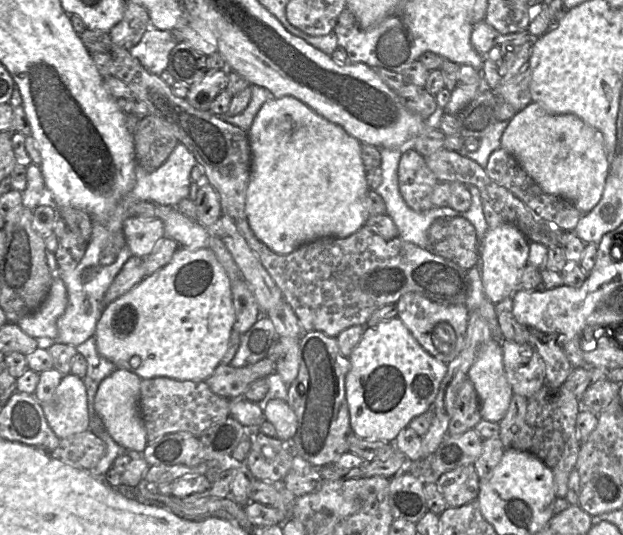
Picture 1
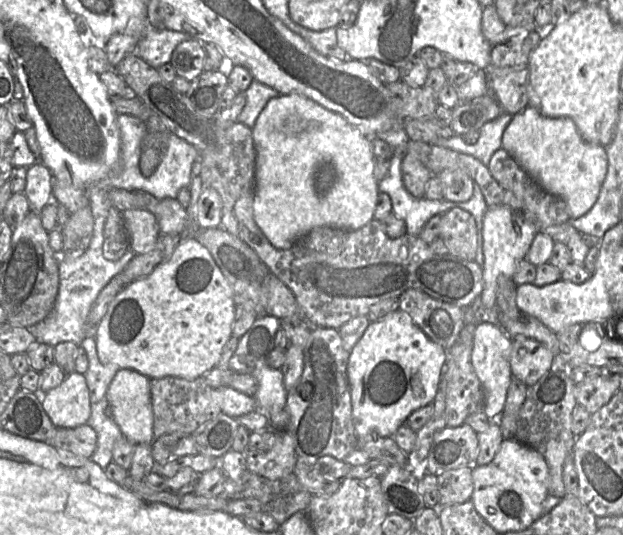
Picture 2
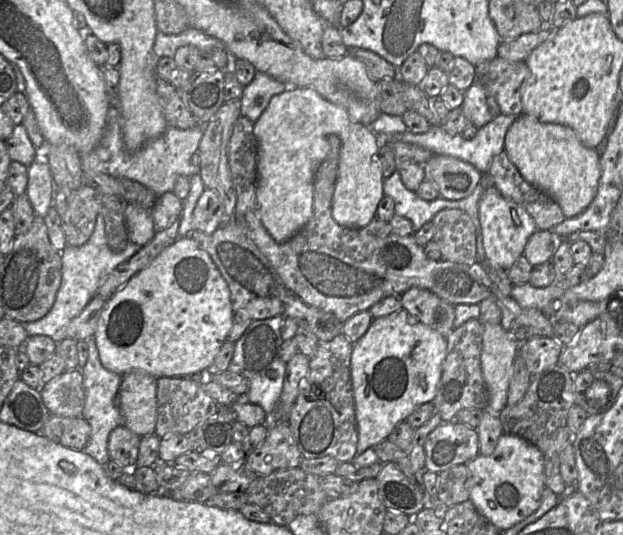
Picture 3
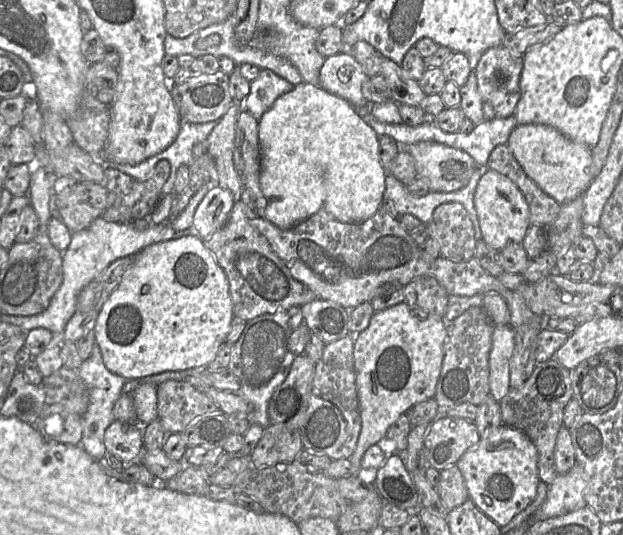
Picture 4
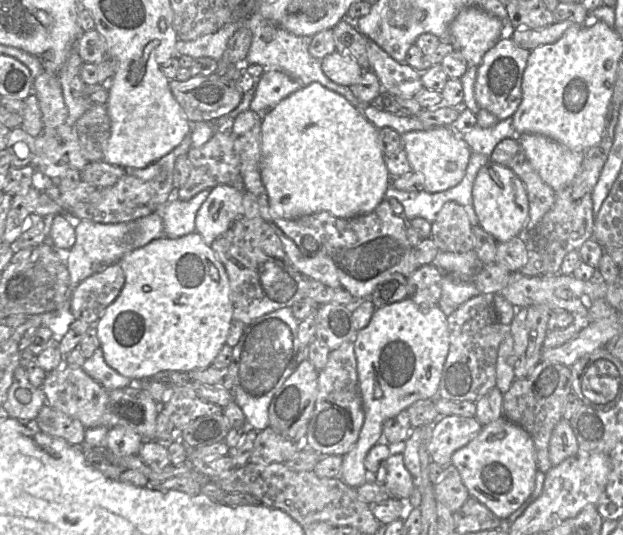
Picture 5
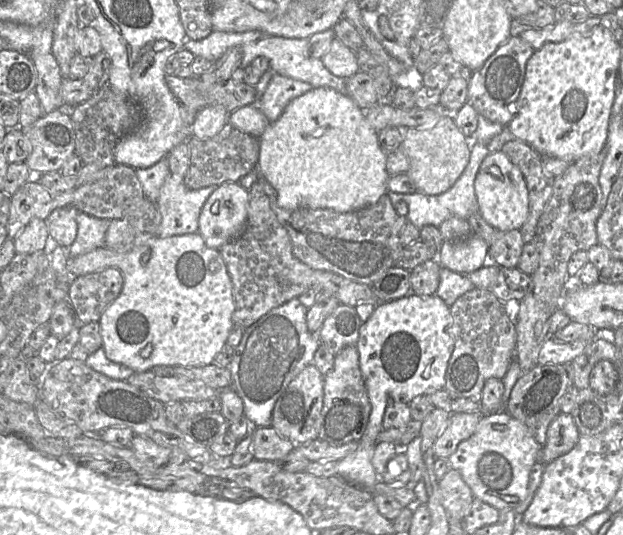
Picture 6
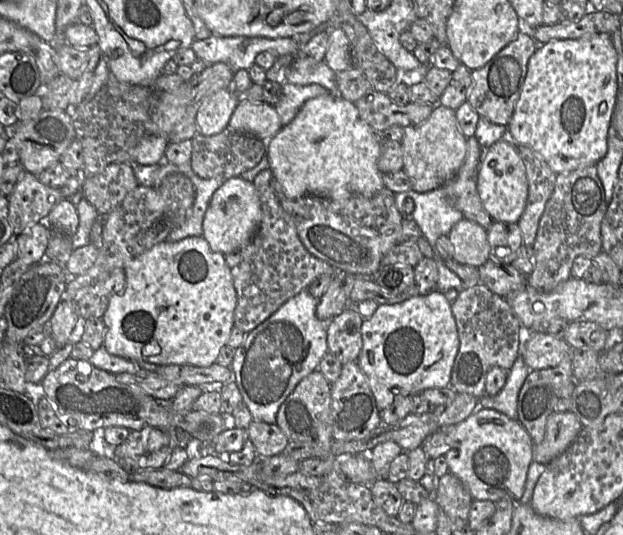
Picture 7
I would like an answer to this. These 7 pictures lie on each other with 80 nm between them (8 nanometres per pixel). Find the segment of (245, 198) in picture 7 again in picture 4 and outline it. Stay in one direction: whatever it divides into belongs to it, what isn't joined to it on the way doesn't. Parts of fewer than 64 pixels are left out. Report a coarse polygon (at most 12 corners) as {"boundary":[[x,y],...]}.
{"boundary":[[212,187],[195,211],[192,231],[203,241],[225,225],[234,203]]}

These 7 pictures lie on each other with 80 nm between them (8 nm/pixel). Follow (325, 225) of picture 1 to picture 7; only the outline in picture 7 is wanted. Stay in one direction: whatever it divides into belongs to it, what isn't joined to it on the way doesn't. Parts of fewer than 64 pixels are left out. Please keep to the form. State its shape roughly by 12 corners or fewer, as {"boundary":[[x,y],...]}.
{"boundary":[[338,93],[267,141],[287,199],[384,188],[380,137]]}

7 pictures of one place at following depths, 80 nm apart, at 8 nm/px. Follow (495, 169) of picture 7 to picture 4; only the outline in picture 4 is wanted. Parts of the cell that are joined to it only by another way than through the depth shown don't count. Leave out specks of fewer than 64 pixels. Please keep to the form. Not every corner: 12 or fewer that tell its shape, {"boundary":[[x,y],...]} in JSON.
{"boundary":[[487,169],[474,193],[482,239],[522,243],[529,207],[517,185]]}

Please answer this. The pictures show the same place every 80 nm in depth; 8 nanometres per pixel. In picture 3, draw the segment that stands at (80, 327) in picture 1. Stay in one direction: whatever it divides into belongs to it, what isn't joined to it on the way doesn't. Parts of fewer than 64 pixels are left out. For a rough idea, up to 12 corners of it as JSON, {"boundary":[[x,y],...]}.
{"boundary":[[102,213],[82,246],[60,253],[62,278],[50,311],[21,323],[56,343],[104,279],[141,247],[113,253]]}

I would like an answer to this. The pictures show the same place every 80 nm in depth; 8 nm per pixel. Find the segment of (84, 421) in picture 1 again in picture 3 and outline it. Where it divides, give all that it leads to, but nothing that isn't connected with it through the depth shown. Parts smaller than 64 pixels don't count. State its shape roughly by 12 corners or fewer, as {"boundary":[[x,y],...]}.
{"boundary":[[81,369],[64,371],[39,391],[50,414],[83,417]]}

